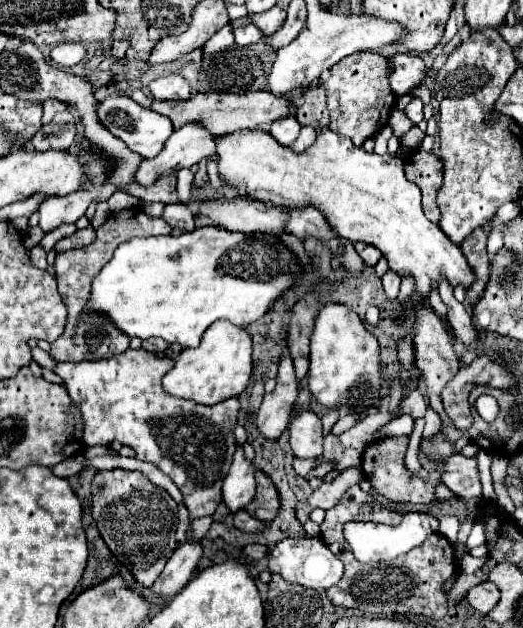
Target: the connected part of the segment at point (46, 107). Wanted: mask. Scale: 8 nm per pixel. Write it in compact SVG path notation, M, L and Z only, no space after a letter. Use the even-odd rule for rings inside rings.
M57 99L45 101L45 103L43 103L43 119L41 119L41 123L43 123L43 125L51 123L53 115L59 113L59 111L65 111L65 109L67 109L67 107L63 105L63 101L57 101Z

